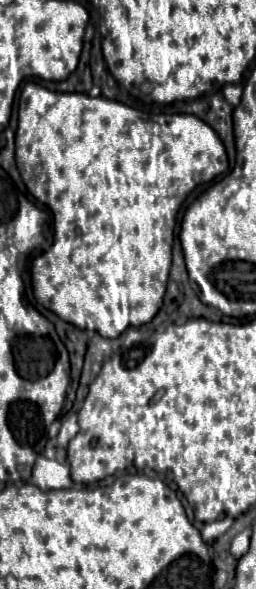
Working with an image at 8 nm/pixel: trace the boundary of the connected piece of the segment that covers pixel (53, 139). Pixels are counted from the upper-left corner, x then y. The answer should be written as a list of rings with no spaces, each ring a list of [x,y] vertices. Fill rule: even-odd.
[[[26,82],[22,92],[20,92],[20,102],[18,102],[18,130],[16,130],[16,164],[18,170],[22,174],[22,180],[28,188],[28,192],[38,198],[40,202],[44,202],[52,214],[54,214],[54,242],[52,246],[34,258],[30,274],[32,274],[32,290],[34,290],[34,298],[38,300],[38,304],[42,304],[44,308],[52,310],[56,316],[60,316],[64,322],[70,322],[82,330],[90,328],[96,330],[98,334],[102,334],[104,338],[116,338],[120,336],[130,324],[132,326],[142,326],[146,322],[150,322],[156,312],[162,306],[162,298],[166,292],[166,282],[168,282],[168,272],[170,272],[170,264],[172,264],[172,234],[174,234],[174,224],[176,224],[176,214],[184,202],[184,198],[202,182],[210,182],[216,176],[224,174],[228,170],[228,158],[226,158],[226,150],[224,144],[220,142],[220,138],[216,136],[216,132],[200,118],[192,116],[192,114],[146,114],[140,110],[134,110],[122,102],[116,100],[108,100],[108,98],[90,98],[88,94],[80,94],[80,92],[52,92],[36,82]],[[42,182],[46,184],[46,190],[42,194]],[[72,184],[72,192],[70,196],[62,198],[64,192],[70,188]],[[74,242],[78,250],[72,252]]]

